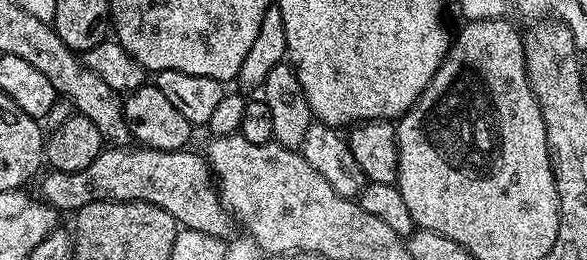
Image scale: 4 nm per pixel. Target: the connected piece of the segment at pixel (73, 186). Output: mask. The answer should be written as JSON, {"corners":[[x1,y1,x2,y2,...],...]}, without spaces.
{"corners":[[121,144,102,149,101,154,95,156,95,160,91,160,91,164,87,164,87,168,79,168,79,172,59,172,50,169,49,175,45,179,43,179,44,177,40,179,40,182,42,181,40,201,58,212,64,212,64,210,76,212,87,204,96,202,151,202,154,206,166,210,184,229,208,232,211,236,219,236,224,239,230,237,231,215,218,195,208,161,200,153,192,154,192,149,189,148,183,150,125,149,129,148]]}

